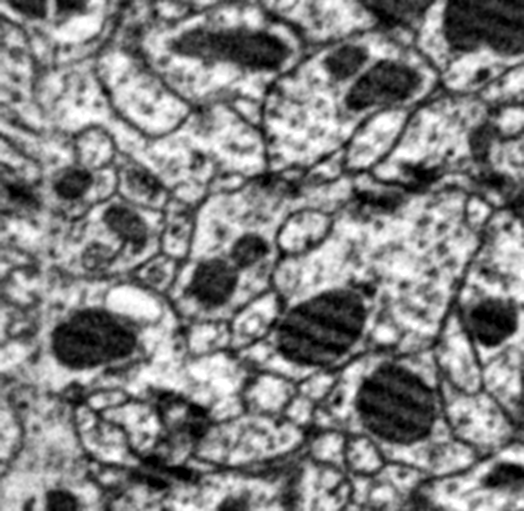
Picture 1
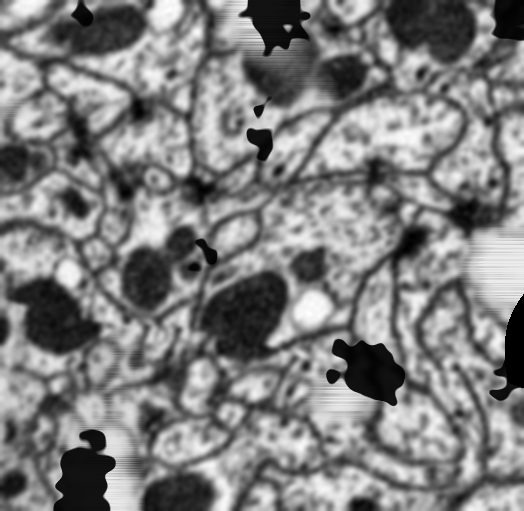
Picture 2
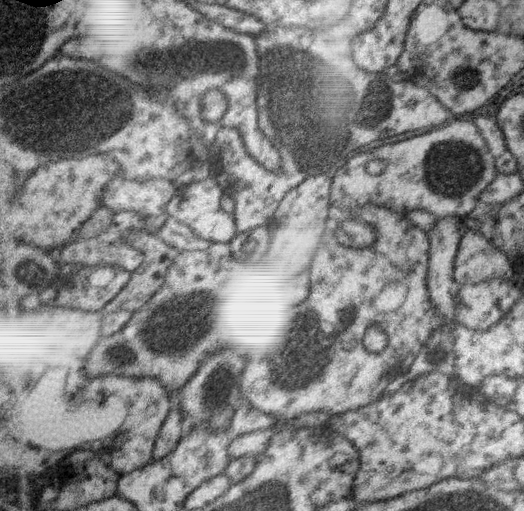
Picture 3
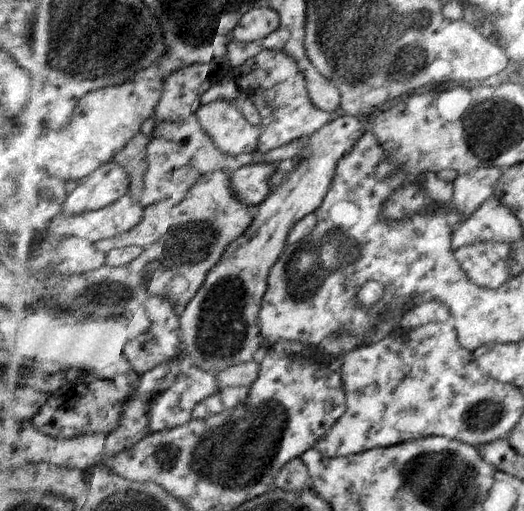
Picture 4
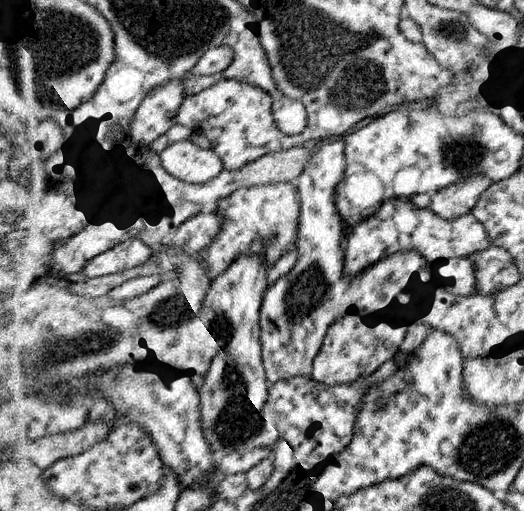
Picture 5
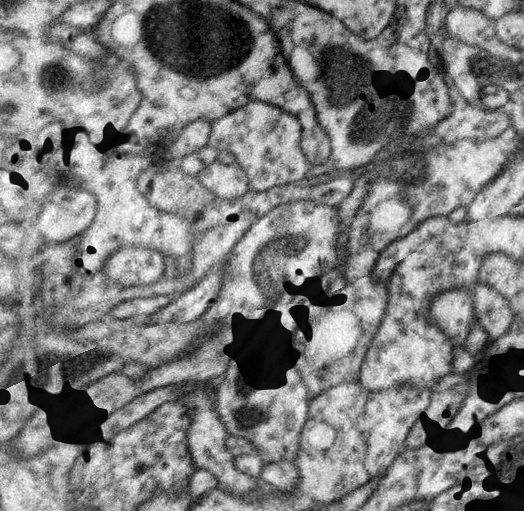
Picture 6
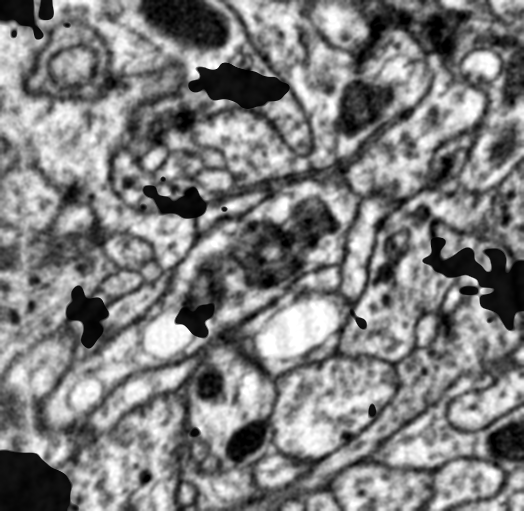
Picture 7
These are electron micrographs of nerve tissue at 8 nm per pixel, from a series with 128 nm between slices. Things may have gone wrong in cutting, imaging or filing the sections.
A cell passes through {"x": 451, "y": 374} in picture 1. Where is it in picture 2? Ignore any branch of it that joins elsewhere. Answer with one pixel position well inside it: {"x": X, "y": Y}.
{"x": 373, "y": 323}

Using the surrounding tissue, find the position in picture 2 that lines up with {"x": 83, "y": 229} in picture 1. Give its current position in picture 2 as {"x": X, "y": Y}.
{"x": 29, "y": 197}

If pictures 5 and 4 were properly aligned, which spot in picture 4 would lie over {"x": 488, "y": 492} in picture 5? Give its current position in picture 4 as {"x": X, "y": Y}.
{"x": 483, "y": 454}

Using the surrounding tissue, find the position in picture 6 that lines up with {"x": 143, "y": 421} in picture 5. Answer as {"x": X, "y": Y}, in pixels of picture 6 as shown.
{"x": 166, "y": 406}

